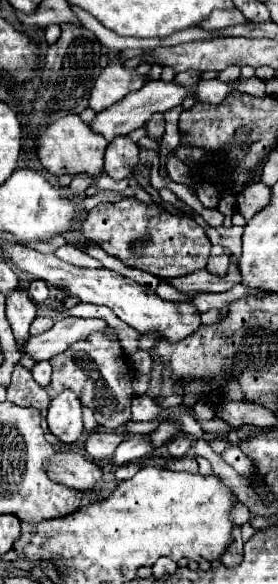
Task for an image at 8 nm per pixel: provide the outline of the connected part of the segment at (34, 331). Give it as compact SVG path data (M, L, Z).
M37 317L33 323L31 323L31 335L41 335L41 333L45 333L47 329L51 329L53 327L53 319L51 317Z

